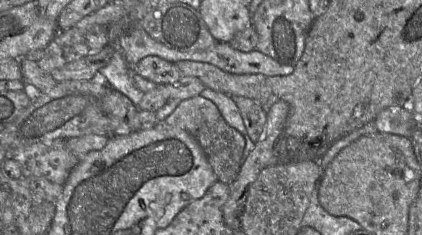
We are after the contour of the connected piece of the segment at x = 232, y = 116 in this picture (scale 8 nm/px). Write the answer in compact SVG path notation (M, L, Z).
M207 87L202 90L200 96L212 101L217 106L226 123L237 130L244 137L246 142L243 152L244 160L253 150L255 143L253 143L248 137L240 111L232 97Z

